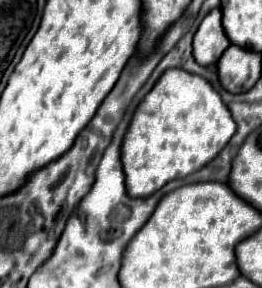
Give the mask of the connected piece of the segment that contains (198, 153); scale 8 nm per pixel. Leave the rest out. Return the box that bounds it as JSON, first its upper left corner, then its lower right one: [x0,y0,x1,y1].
[122,68,236,198]

